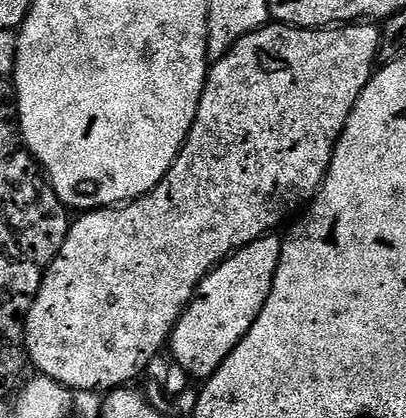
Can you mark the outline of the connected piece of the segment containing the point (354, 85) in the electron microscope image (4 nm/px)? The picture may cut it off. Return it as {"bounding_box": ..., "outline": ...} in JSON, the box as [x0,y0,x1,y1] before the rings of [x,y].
{"bounding_box":[24,23,382,394],"outline":[[[271,23],[262,29],[257,29],[252,35],[244,35],[240,43],[230,48],[228,55],[213,62],[206,74],[206,90],[202,92],[196,119],[168,175],[164,175],[158,186],[143,197],[125,202],[121,207],[83,212],[79,216],[82,218],[79,221],[77,218],[71,224],[68,239],[64,239],[64,247],[60,247],[56,259],[47,269],[40,291],[30,308],[30,314],[26,316],[24,344],[29,364],[33,368],[35,365],[38,368],[35,370],[41,376],[60,383],[63,389],[77,391],[79,394],[90,393],[93,389],[102,389],[101,391],[120,389],[134,383],[141,373],[145,374],[151,363],[159,360],[161,353],[158,352],[161,349],[163,352],[167,348],[170,333],[182,317],[182,312],[190,306],[190,300],[198,290],[198,284],[220,262],[240,251],[248,243],[273,234],[277,230],[274,228],[281,221],[289,222],[303,206],[314,200],[326,177],[326,172],[330,170],[330,160],[336,143],[342,138],[342,132],[348,123],[348,115],[352,107],[356,107],[360,91],[364,91],[364,87],[376,72],[374,60],[376,62],[379,60],[381,47],[382,30],[374,23],[347,23],[328,29],[296,29],[293,25],[285,23]]]}

